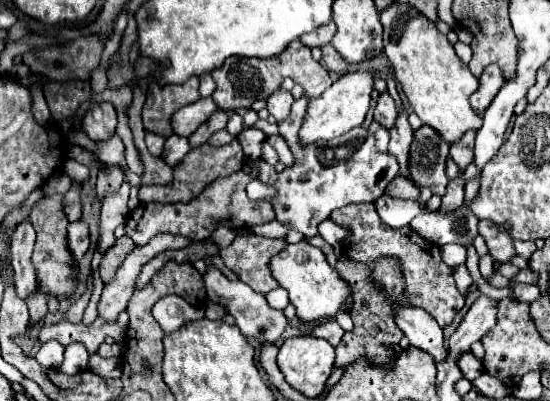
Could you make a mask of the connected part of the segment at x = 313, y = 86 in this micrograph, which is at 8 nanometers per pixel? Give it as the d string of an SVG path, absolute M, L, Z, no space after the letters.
M296 41L296 43L290 43L280 55L272 59L244 59L244 57L226 59L220 71L212 71L212 79L216 83L216 91L212 99L220 111L248 111L254 101L268 99L286 77L302 85L308 97L320 97L332 85L328 69L312 59L308 47Z

